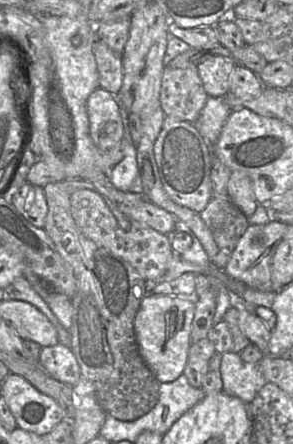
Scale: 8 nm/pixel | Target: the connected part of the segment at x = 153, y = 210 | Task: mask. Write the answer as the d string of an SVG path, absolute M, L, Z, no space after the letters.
M151 202L135 205L118 205L118 207L131 221L138 221L163 234L175 232L177 221L175 216Z

